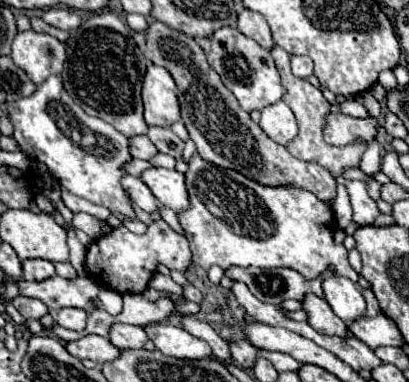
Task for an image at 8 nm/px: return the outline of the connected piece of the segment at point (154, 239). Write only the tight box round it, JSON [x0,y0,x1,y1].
[87,219,191,295]

